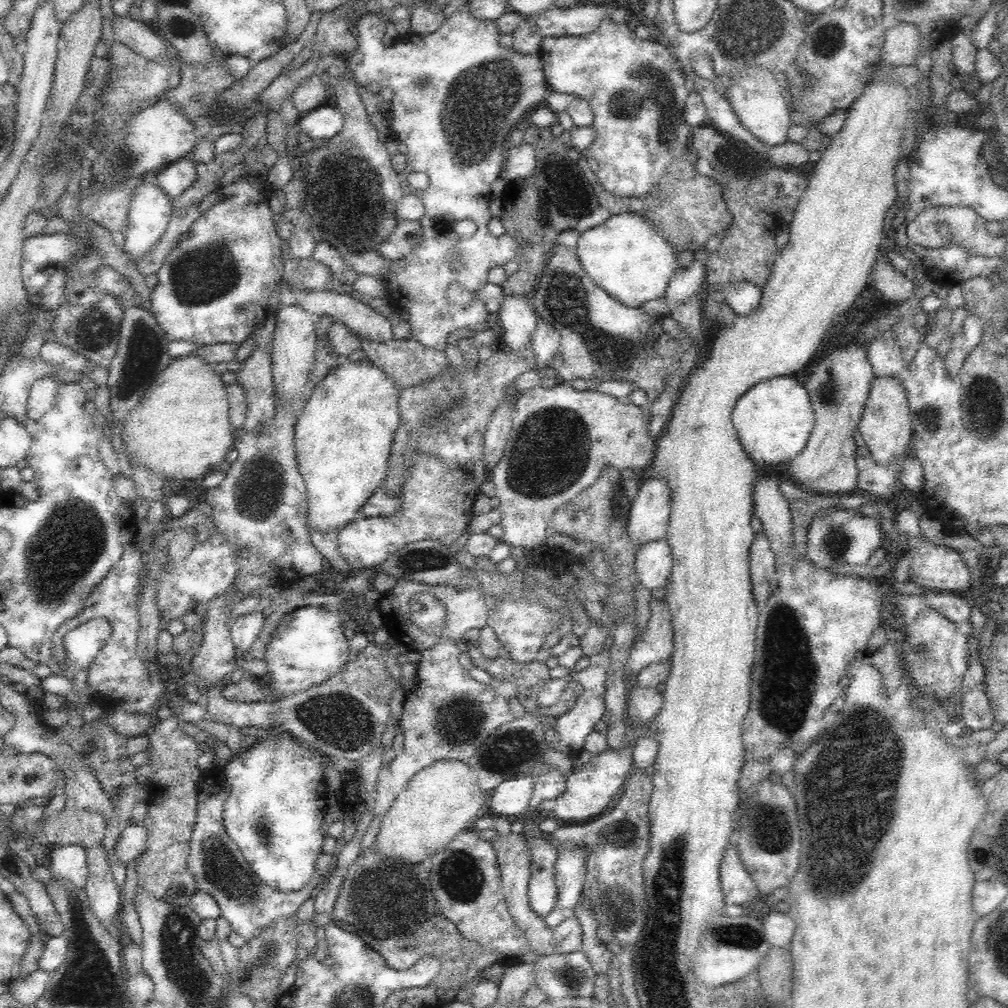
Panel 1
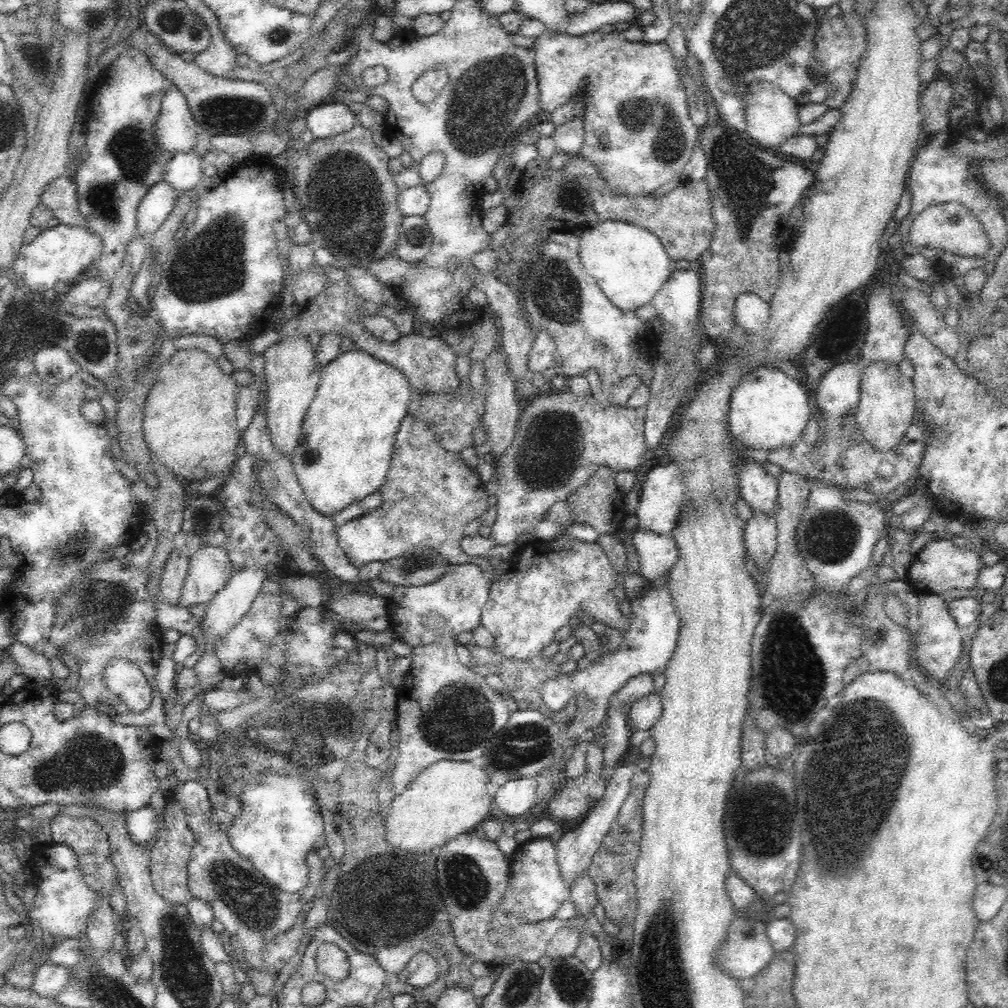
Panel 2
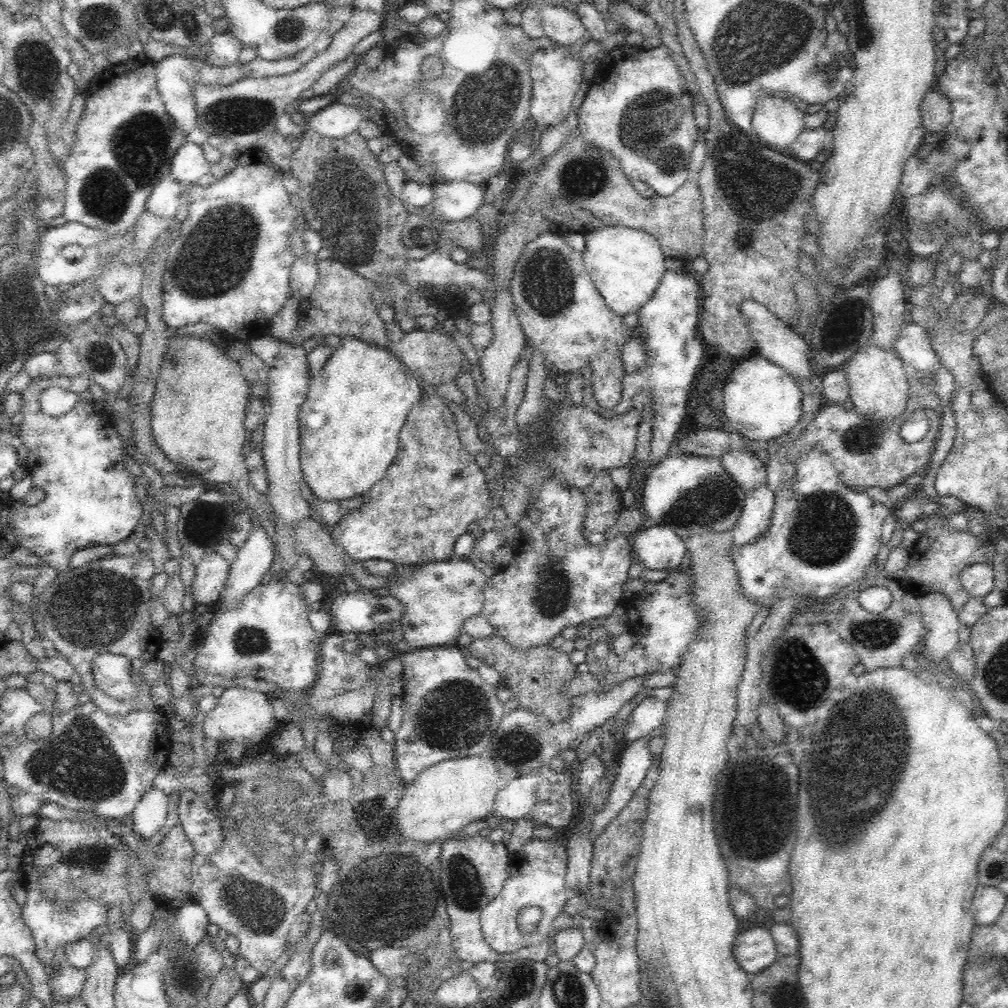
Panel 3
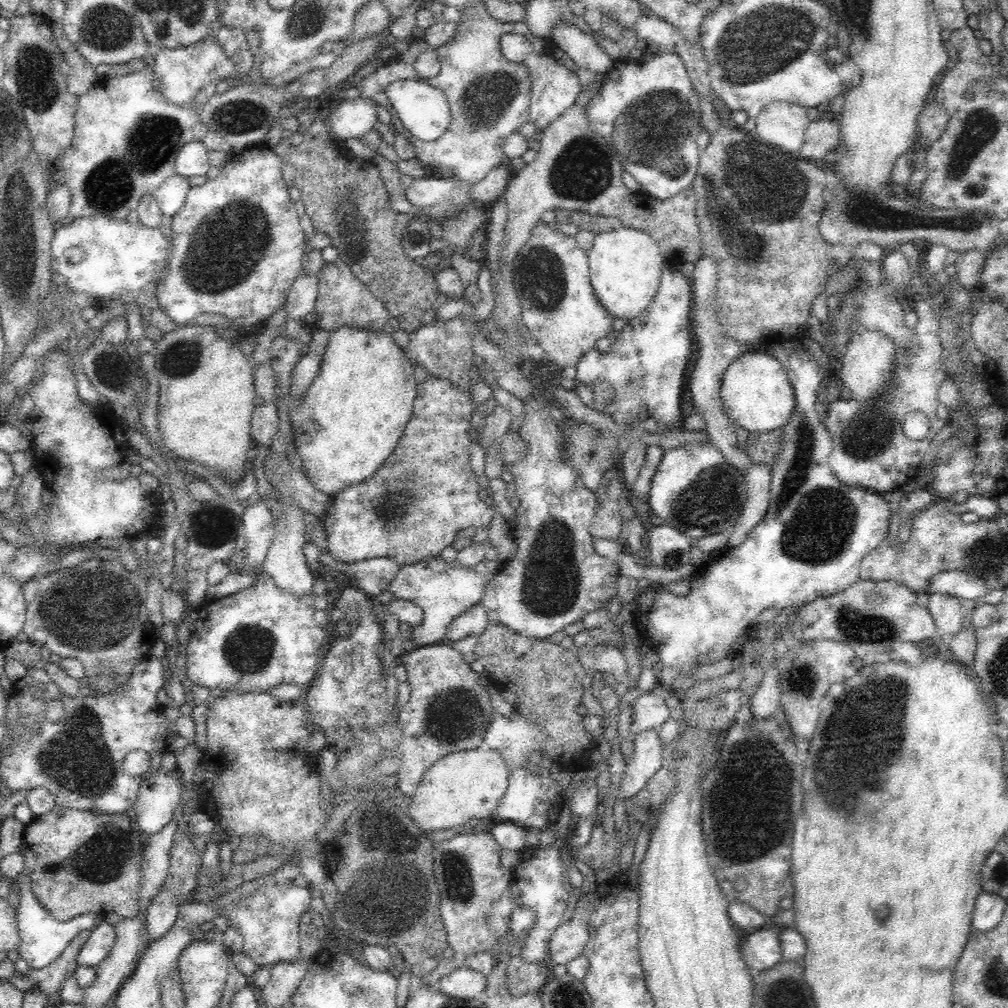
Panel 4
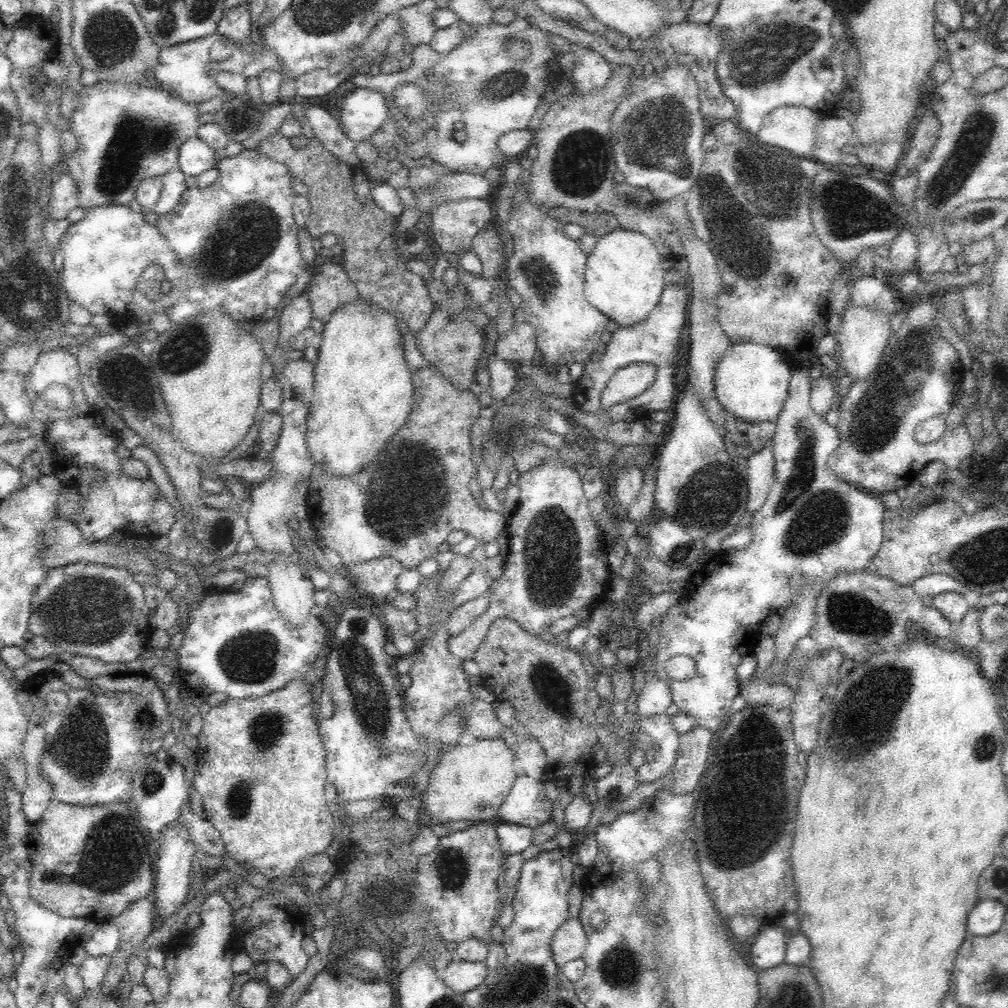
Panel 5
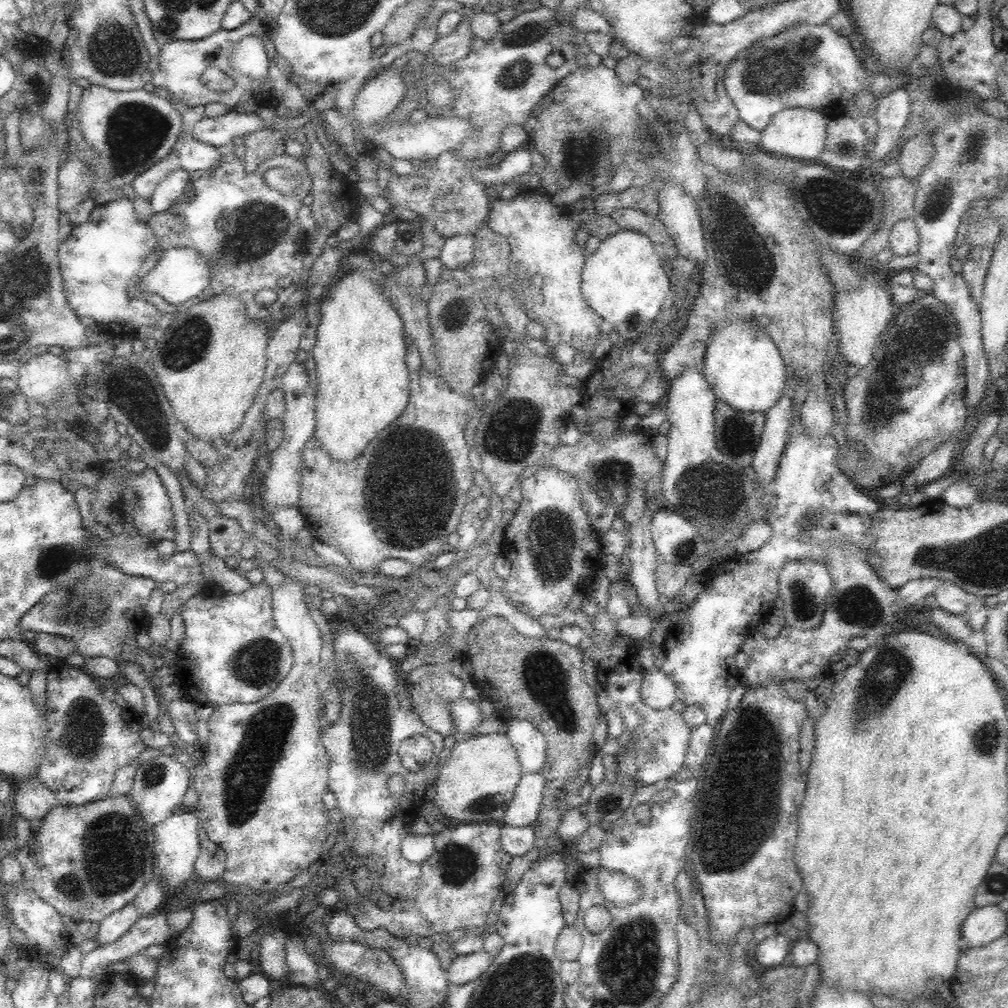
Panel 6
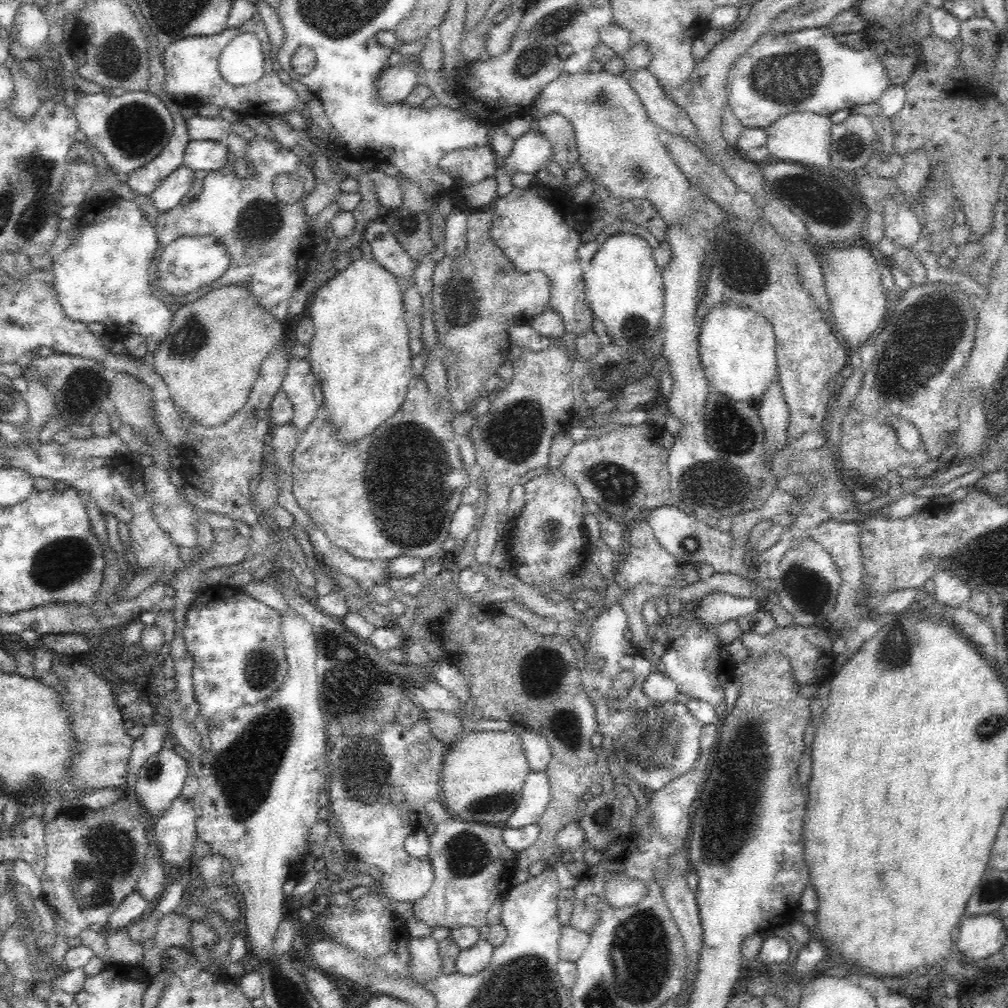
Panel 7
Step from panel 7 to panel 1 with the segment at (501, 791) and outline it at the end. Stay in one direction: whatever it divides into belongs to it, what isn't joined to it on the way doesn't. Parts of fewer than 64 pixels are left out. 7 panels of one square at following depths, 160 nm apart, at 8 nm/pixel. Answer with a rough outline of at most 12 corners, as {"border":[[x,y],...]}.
{"border":[[468,762],[419,770],[374,847],[422,862],[487,813]]}

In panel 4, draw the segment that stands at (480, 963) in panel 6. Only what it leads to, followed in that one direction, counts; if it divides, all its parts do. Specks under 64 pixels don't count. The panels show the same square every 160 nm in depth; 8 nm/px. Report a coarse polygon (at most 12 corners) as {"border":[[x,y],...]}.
{"border":[[464,966],[437,989],[455,999],[481,998],[487,977]]}

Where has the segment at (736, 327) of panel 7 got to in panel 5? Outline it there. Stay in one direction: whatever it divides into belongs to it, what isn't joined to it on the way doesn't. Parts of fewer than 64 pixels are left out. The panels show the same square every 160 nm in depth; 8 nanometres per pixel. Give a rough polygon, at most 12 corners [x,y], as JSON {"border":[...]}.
{"border":[[734,342],[714,375],[718,402],[748,423],[775,421],[791,364]]}

